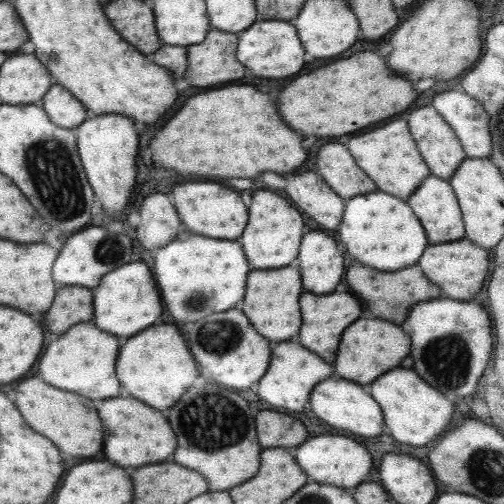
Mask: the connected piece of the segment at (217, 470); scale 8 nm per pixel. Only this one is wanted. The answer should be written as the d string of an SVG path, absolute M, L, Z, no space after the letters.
M211 384L203 388L189 388L169 408L167 422L177 436L173 462L189 470L197 470L207 480L209 490L227 491L227 488L239 486L255 476L259 468L259 444L253 414L249 412L247 400L235 392Z

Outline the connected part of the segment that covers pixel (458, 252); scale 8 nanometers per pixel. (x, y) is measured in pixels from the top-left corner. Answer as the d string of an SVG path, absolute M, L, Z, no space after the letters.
M464 237L457 242L447 242L447 244L429 244L421 258L417 260L417 266L425 274L425 278L433 284L439 286L441 294L445 298L453 300L471 300L475 292L479 292L483 286L483 280L489 270L489 251L479 248Z

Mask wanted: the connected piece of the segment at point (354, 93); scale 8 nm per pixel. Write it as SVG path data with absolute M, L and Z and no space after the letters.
M365 50L295 78L279 92L277 110L287 126L303 136L343 136L403 112L415 98L413 84L387 68L387 56Z

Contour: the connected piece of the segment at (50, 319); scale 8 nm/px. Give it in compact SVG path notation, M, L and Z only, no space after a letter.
M63 285L63 288L56 289L54 298L45 318L45 326L49 332L63 334L73 324L91 320L93 298L90 289Z

